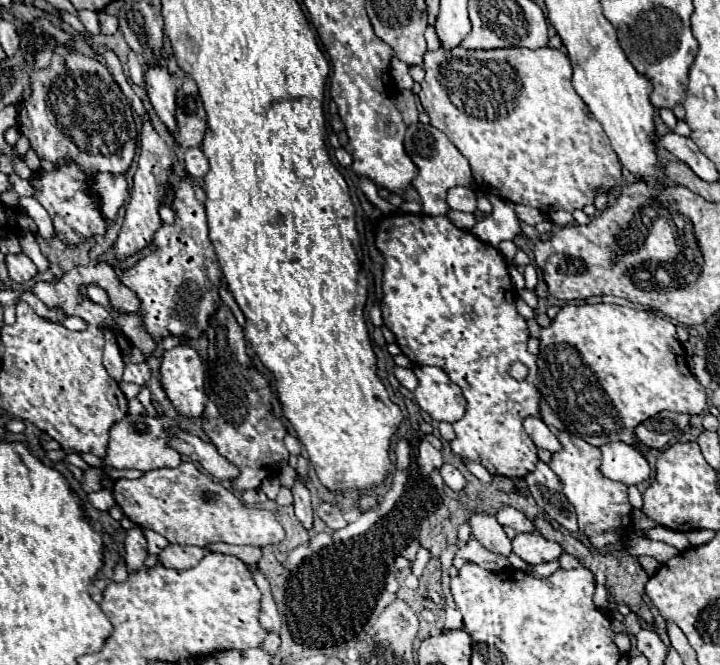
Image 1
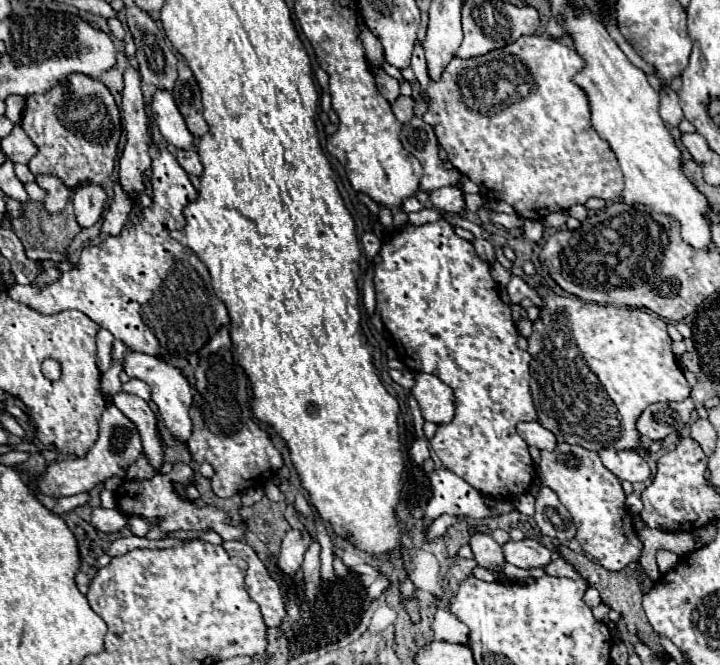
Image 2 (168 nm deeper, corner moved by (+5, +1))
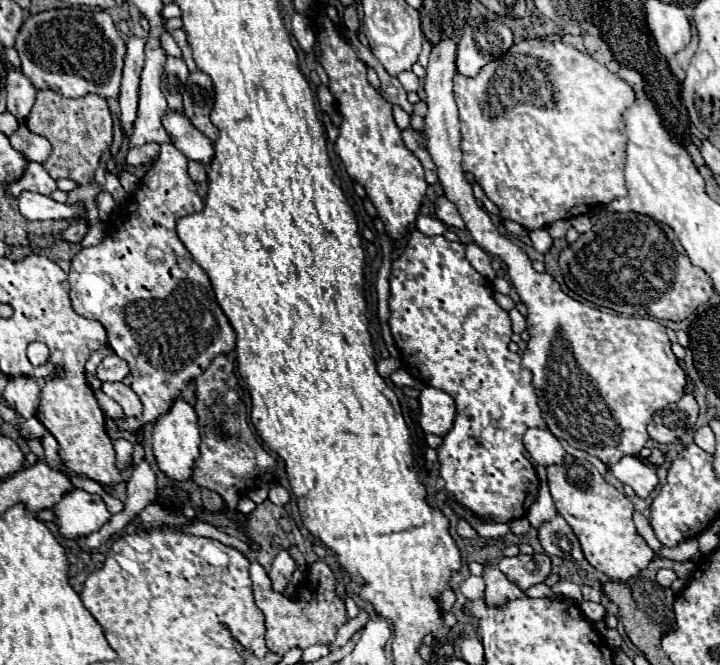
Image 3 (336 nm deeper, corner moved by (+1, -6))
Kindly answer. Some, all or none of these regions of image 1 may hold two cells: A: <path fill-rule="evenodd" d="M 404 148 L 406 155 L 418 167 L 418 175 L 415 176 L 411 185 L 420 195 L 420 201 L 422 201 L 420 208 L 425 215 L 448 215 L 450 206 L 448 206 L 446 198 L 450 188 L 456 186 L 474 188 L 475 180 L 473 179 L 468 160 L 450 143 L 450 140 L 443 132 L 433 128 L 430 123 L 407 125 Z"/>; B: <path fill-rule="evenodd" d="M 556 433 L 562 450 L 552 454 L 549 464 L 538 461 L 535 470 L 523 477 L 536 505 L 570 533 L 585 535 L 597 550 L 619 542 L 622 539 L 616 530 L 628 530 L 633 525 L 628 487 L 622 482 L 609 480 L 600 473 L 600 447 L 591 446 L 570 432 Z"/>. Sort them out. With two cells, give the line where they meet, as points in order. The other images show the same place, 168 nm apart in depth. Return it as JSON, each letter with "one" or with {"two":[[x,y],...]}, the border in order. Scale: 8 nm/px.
{"A":"one","B":{"two":[[549,464],[549,467],[562,486],[562,493],[573,508],[579,532]]}}

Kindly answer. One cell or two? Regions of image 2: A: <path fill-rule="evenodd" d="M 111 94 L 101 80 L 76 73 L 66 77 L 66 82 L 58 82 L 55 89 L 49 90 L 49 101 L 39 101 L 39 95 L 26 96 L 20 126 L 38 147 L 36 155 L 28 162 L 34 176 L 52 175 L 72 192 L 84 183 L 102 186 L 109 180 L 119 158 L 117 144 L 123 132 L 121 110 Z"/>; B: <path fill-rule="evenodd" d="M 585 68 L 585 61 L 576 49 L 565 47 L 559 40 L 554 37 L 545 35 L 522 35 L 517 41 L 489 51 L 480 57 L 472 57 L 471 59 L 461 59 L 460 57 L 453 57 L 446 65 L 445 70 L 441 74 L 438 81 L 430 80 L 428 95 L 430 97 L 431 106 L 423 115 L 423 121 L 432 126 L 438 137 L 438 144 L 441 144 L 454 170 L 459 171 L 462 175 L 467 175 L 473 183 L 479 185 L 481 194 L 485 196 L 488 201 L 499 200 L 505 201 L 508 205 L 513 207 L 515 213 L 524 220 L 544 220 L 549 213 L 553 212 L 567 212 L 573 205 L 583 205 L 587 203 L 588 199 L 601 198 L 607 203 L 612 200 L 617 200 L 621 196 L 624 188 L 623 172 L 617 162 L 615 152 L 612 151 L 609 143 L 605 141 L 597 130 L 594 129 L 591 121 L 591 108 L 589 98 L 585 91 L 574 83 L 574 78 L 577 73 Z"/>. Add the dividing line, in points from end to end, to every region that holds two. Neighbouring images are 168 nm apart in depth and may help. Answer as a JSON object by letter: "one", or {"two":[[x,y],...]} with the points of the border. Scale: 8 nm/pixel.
{"A":"one","B":"one"}

